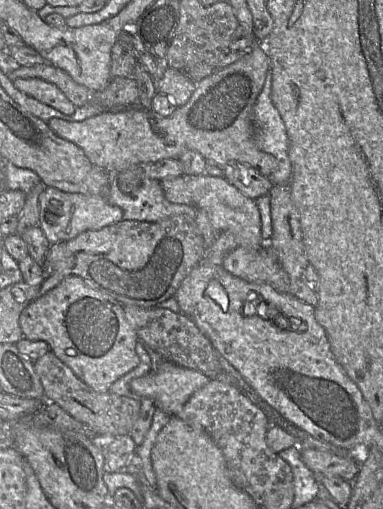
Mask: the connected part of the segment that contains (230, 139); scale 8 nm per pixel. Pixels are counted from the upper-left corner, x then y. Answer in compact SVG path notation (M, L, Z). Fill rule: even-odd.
M257 40L250 52L198 81L189 101L177 107L170 116L161 116L151 109L136 105L125 109L105 111L79 122L51 118L47 124L57 136L80 147L92 164L108 170L112 174L117 174L141 163L179 158L184 151L194 150L199 152L207 162L214 163L219 167L223 167L229 162L241 162L269 178L278 168L277 159L256 146L252 120L254 105L269 70L269 57L262 46L262 41Z

